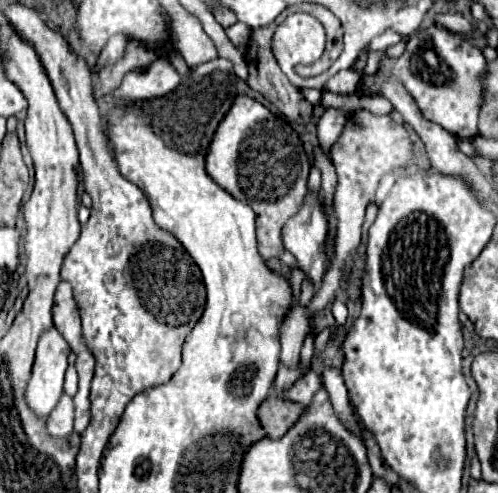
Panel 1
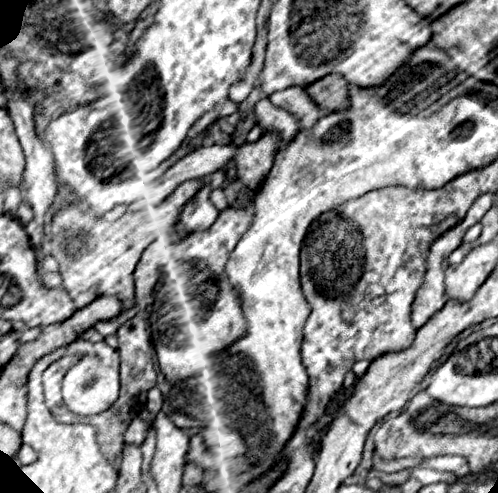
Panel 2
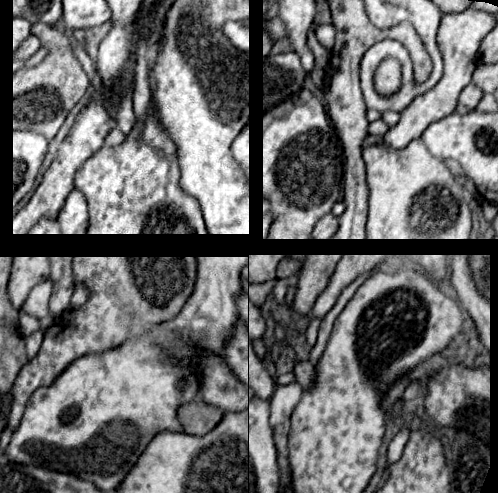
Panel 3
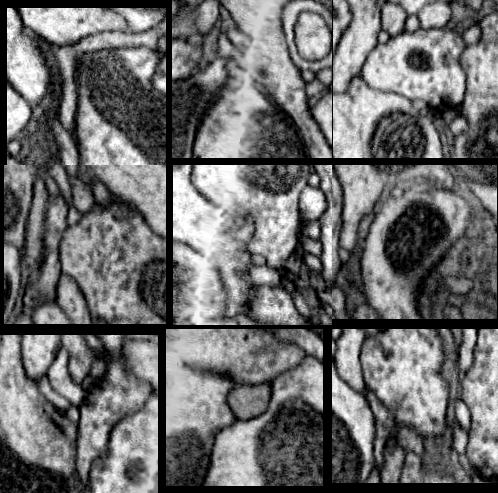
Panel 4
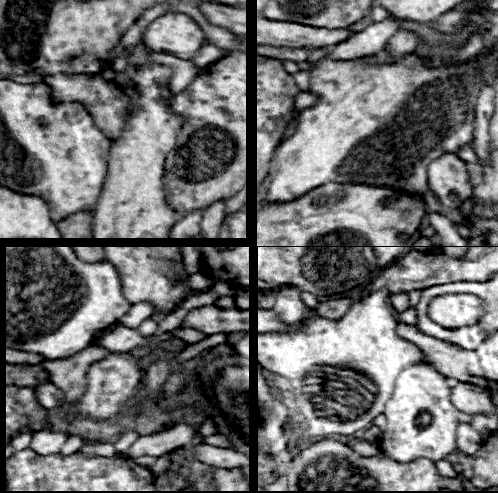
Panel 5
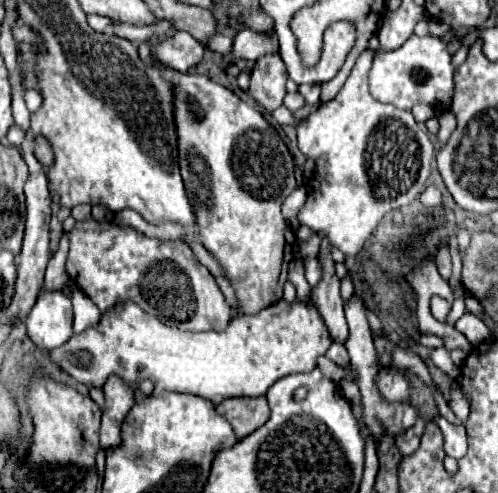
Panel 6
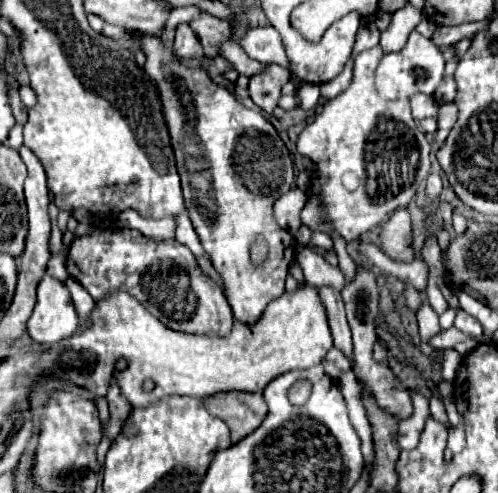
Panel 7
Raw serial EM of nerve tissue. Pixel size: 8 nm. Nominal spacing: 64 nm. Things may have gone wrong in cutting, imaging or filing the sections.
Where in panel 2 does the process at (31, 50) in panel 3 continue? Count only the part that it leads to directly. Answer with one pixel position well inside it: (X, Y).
(408, 488)

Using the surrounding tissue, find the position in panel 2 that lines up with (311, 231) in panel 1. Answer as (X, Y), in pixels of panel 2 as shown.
(188, 215)

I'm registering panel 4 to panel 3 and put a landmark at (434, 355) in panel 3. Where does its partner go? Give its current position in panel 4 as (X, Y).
(466, 250)

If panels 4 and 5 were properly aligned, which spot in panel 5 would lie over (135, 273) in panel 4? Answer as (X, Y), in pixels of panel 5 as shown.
(225, 120)

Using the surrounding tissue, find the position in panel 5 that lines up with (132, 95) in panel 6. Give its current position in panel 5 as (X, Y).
(412, 134)

